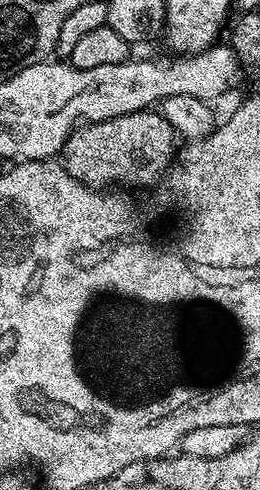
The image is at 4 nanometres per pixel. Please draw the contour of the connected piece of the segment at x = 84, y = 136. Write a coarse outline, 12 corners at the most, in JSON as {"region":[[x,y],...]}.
{"region":[[153,108],[69,133],[67,173],[84,186],[160,183],[175,161]]}

